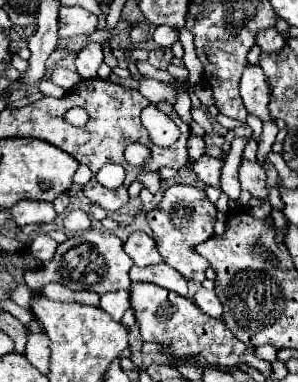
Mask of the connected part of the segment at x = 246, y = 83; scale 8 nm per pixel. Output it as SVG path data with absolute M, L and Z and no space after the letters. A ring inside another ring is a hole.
M248 65L240 81L240 95L248 113L258 115L262 121L270 121L270 83L266 81L260 65Z

